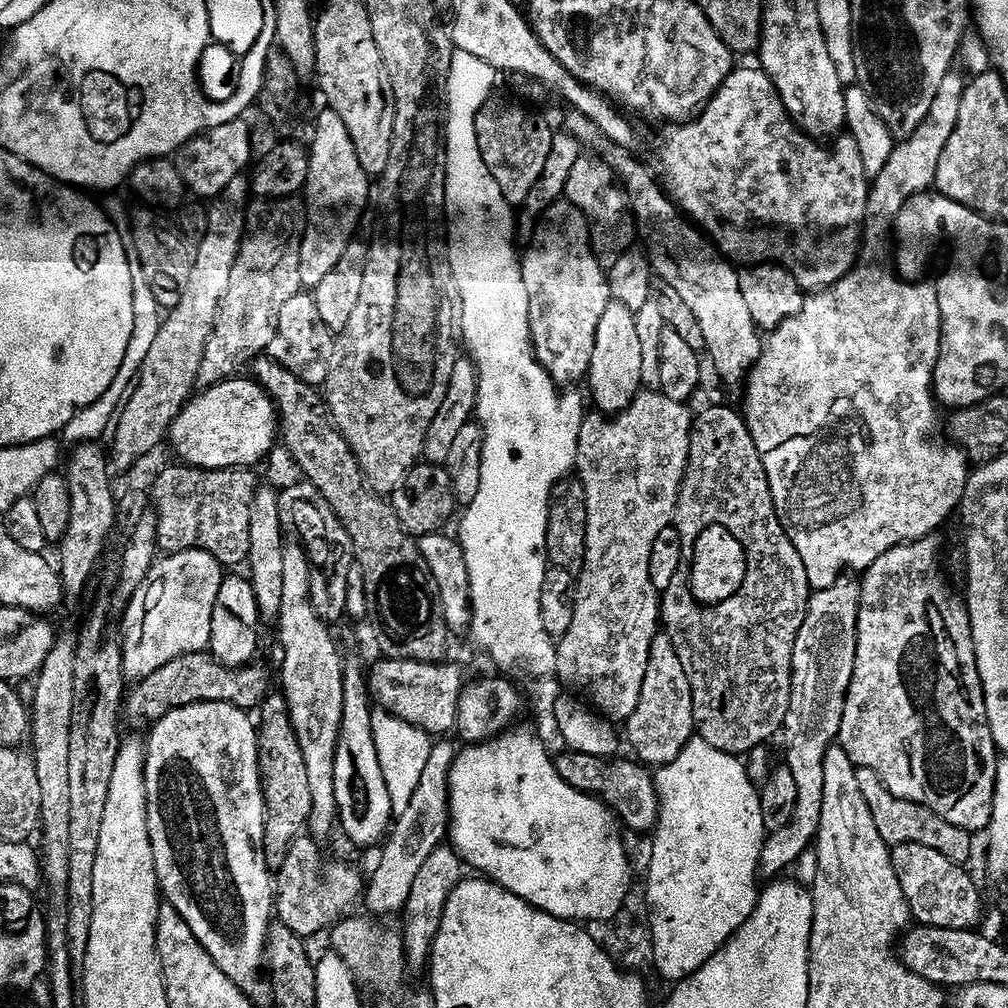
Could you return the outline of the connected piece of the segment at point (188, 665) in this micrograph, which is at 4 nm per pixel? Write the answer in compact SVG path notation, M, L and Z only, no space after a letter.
M207 651L195 652L194 654L186 654L182 658L174 658L174 662L170 662L166 666L162 666L162 670L158 670L154 674L150 674L150 678L139 681L135 685L136 688L127 693L124 707L122 709L123 719L132 727L132 730L140 730L136 728L147 729L149 726L162 719L167 712L172 712L176 708L185 708L191 704L201 704L202 702L226 702L233 704L235 708L245 710L259 709L264 699L270 694L268 688L268 676L262 669L257 666L245 666L242 668L227 668L225 664L215 660L215 657Z

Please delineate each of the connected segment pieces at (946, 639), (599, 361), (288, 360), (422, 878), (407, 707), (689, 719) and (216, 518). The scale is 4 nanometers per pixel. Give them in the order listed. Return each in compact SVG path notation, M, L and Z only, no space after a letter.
M930 535L891 548L863 573L856 661L838 744L850 754L857 769L882 778L890 794L926 806L950 826L979 834L992 820L998 749L988 725L968 606L948 589L940 573L936 539Z
M609 302L602 322L598 322L598 334L590 350L590 370L586 385L592 391L592 400L604 414L625 412L642 390L640 379L644 376L644 340L640 337L640 328L636 325L637 313L626 306Z
M301 294L286 302L282 318L278 318L278 334L274 334L274 342L270 342L267 355L302 382L322 386L330 374L330 358L334 354L336 342L334 334L318 314L315 299L307 295Z
M441 846L426 858L422 870L414 878L414 886L410 889L408 905L404 907L402 919L405 920L402 935L404 938L404 953L408 959L409 973L416 974L429 967L432 947L436 936L440 933L440 923L446 910L446 902L450 894L466 879L466 865L459 852L451 846Z
M387 658L381 659L381 661L381 664L373 672L371 669L368 676L368 690L372 700L383 711L392 713L399 720L406 721L407 724L413 724L415 728L421 728L423 732L428 733L429 737L447 737L444 735L456 728L458 706L466 687L463 670L456 664L448 664L449 662L419 664L413 660L390 660Z
M658 634L650 646L646 678L642 682L642 698L638 698L638 706L627 720L626 728L627 747L629 744L648 766L663 766L674 762L682 754L683 748L693 740L696 723L690 678L682 666L682 658L678 658L670 638L665 634Z
M171 466L156 480L150 497L156 503L156 538L159 547L171 554L196 548L223 554L247 541L250 534L251 506L258 482L251 471L242 468L201 470Z

